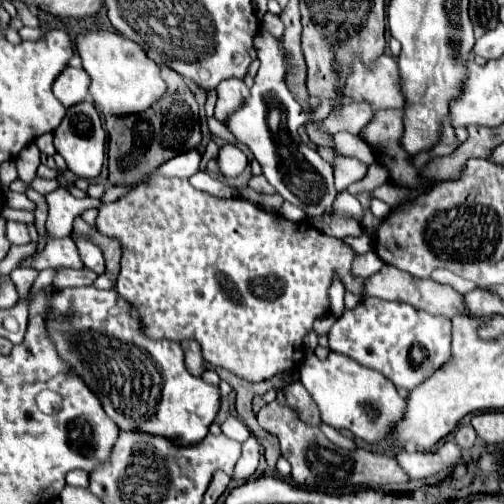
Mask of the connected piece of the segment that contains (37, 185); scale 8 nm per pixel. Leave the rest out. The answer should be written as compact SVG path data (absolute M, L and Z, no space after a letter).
M35 177L35 179L33 179L33 183L31 183L31 187L33 187L37 193L45 195L45 193L49 193L49 191L57 189L57 187L59 187L59 183L57 183L57 179L53 179L53 181L47 181L47 179Z

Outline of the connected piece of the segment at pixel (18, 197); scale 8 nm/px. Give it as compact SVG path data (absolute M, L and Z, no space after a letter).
M13 191L5 193L5 207L19 209L19 211L31 211L31 213L35 213L37 209L37 205L25 193L13 193Z

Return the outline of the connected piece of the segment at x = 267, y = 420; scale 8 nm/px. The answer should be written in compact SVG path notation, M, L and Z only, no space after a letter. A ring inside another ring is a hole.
M277 401L267 403L257 413L259 425L275 435L281 445L281 455L291 463L291 477L293 481L303 489L315 489L321 493L343 493L349 485L367 485L367 487L383 487L389 483L409 483L409 475L401 469L395 457L389 455L377 455L367 453L365 449L357 451L345 451L337 445L333 445L319 427L307 425L299 421L297 413L289 407L279 405Z

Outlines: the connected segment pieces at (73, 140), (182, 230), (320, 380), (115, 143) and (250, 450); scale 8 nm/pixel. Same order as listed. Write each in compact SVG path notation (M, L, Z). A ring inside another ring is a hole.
M81 101L81 103L69 107L65 119L61 121L61 125L53 133L55 133L57 153L63 155L69 169L77 177L93 179L101 173L101 167L103 167L103 161L105 161L105 139L107 139L107 135L105 135L105 129L103 129L101 115L91 101Z
M153 173L151 181L147 185L137 185L125 197L103 205L99 209L95 225L97 225L97 231L101 235L111 237L111 239L119 241L119 245L121 245L121 271L119 271L115 289L137 311L141 331L145 335L149 335L151 339L173 339L173 341L195 339L201 345L203 357L209 363L213 363L215 367L225 367L225 369L233 371L235 375L239 375L241 379L247 379L247 381L265 381L265 379L271 379L273 375L277 375L281 371L295 369L301 363L301 359L303 359L303 339L313 329L313 321L317 317L325 315L331 307L329 305L329 287L331 287L335 275L341 279L345 289L349 289L349 293L365 297L365 279L351 273L351 265L353 265L353 259L357 257L357 253L343 239L325 235L321 231L317 231L307 221L293 223L293 221L285 219L281 213L275 213L275 211L269 213L269 211L265 211L265 209L261 209L261 207L257 207L257 205L253 205L251 201L245 201L245 199L217 199L209 193L203 193L203 191L195 189L187 179L169 179L169 177ZM231 289L235 291L233 295L241 301L239 305L227 297L227 291L231 293Z
M333 351L325 361L319 361L313 352L306 353L299 367L299 377L311 399L317 403L323 423L335 429L349 429L365 443L385 441L389 427L401 419L405 411L403 397L399 397L395 385L385 375L369 367L361 367Z
M165 65L161 67L161 77L167 83L167 91L155 105L137 115L105 115L105 127L109 133L107 159L111 185L135 185L143 179L143 175L153 173L173 155L195 149L201 143L199 107L191 89L181 75Z
M251 435L245 443L243 443L243 453L241 453L241 459L237 461L237 467L235 467L235 479L249 479L255 469L259 465L259 443L257 439Z

